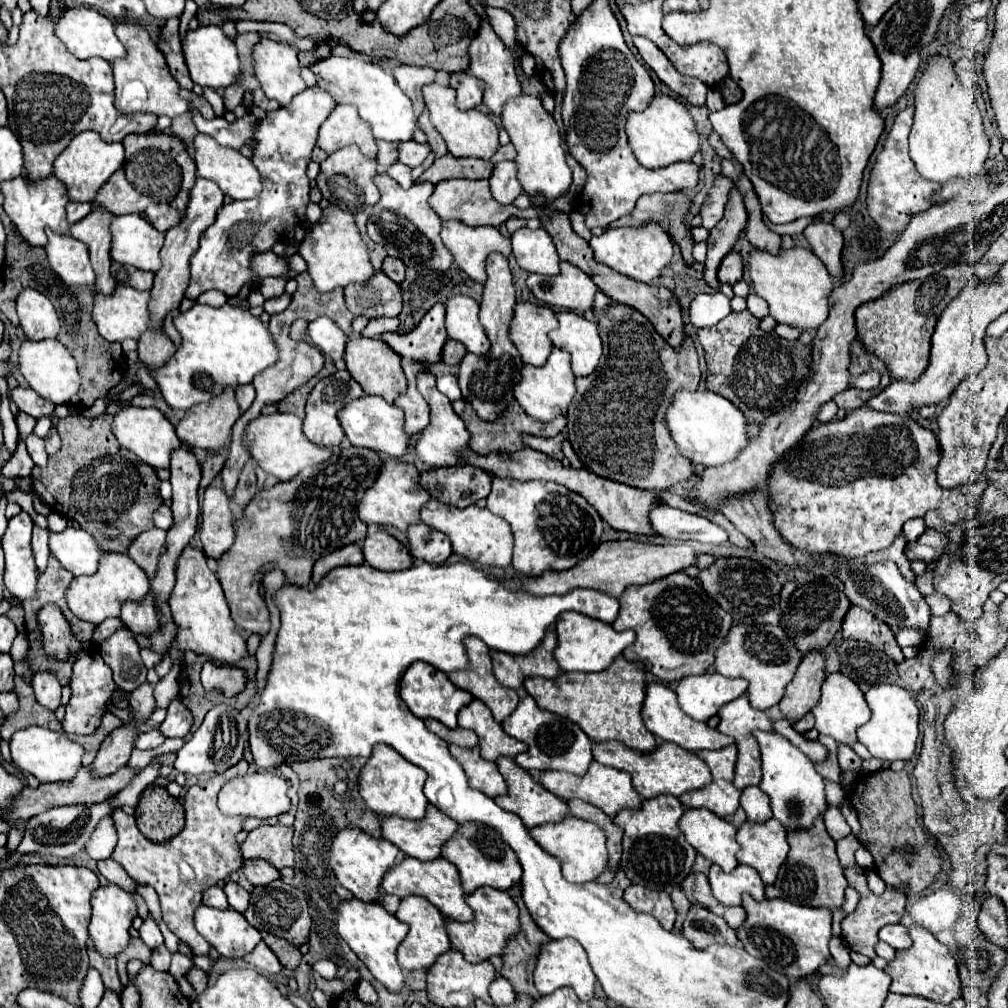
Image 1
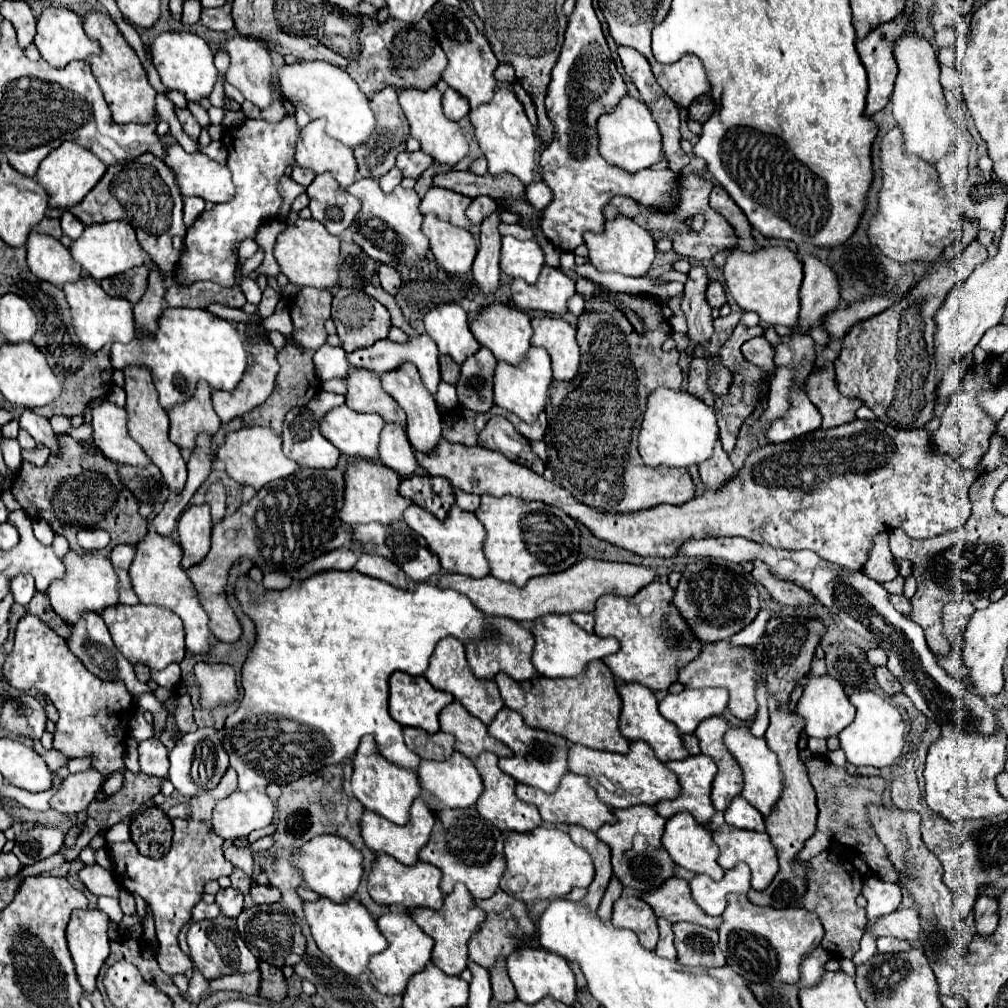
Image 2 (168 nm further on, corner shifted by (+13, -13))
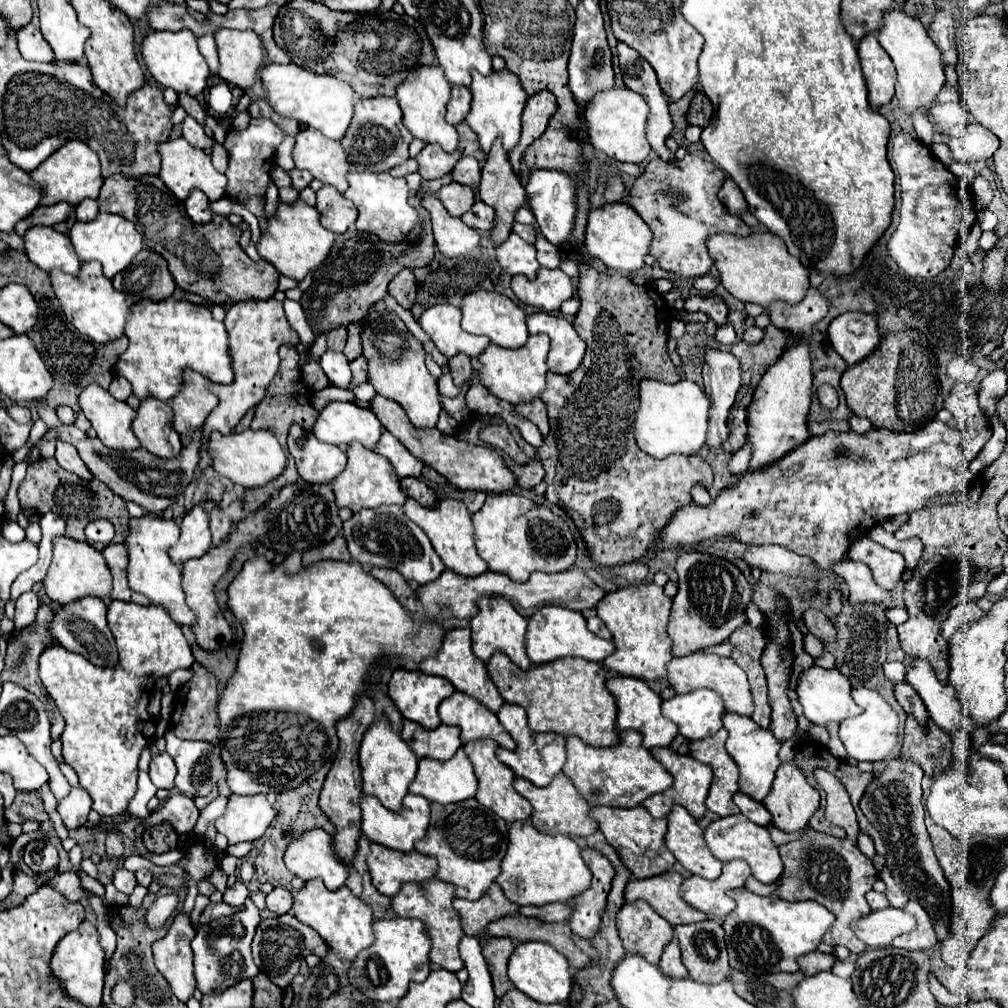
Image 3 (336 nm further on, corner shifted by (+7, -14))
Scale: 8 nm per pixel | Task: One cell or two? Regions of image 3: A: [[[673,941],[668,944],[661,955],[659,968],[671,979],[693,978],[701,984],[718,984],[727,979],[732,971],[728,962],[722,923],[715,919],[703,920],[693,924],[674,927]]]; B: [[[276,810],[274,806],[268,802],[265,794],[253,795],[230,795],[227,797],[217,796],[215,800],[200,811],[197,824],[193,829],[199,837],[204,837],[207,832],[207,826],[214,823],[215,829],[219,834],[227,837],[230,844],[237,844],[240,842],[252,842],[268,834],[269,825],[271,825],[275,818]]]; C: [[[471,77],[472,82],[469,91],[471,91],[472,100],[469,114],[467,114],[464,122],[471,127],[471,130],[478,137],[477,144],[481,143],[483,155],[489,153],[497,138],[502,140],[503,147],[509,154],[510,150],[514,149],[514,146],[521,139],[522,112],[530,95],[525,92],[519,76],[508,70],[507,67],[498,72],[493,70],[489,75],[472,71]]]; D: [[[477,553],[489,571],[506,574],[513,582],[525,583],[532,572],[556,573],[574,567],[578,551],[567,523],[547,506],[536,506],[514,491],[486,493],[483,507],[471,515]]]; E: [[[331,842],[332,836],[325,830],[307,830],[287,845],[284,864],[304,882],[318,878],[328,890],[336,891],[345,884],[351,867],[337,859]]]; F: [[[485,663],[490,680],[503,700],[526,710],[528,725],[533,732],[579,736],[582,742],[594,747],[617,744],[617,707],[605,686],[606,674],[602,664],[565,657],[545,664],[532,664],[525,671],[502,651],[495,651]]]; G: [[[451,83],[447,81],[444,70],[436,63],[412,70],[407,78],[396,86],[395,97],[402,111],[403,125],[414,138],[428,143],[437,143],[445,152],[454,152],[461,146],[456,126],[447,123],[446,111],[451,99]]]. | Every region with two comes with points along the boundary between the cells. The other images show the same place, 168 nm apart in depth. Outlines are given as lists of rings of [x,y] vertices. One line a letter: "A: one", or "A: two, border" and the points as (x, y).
A: two, border (675, 936), (681, 961), (689, 976)
B: two, border (228, 798), (224, 811), (214, 822)
C: one
D: one
E: one
F: one
G: one

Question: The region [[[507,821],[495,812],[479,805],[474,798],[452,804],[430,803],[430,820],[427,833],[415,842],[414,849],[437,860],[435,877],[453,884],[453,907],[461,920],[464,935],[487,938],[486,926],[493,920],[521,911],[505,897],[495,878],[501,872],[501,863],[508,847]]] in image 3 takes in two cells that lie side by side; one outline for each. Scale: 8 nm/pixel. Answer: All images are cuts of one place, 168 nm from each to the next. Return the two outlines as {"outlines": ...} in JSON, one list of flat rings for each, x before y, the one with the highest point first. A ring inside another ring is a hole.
{"outlines":[[[474,798,452,804,430,803,427,833,415,842,414,849,437,860,435,877,453,884,457,898,475,901,495,883,508,847,507,821,479,805]],[[497,883,490,884,485,894,475,901,454,898,453,907,460,917,464,935,480,940,487,938,486,926,490,922,522,910,518,904,505,897]]]}

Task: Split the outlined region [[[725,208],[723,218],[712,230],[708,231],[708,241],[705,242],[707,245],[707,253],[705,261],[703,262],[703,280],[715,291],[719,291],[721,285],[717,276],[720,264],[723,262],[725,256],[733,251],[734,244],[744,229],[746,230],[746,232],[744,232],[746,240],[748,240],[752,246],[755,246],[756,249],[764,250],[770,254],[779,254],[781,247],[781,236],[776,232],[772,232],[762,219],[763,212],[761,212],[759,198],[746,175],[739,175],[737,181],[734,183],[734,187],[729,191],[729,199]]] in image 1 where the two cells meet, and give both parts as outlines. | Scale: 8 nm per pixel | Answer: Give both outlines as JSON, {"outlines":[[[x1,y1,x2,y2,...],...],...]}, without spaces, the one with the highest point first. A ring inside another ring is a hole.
{"outlines":[[[739,175,734,183,740,194,743,194,743,202,747,211,747,222,744,232,746,240,756,249,764,250,770,254,779,254,781,241,779,234,764,223,763,212,756,191,746,175]],[[732,187,729,191,728,203,724,216,712,230,708,231,707,253,703,262,703,280,715,291,720,290,721,283,717,272,726,255,733,251,734,244,746,227,747,211,743,202,743,194]]]}

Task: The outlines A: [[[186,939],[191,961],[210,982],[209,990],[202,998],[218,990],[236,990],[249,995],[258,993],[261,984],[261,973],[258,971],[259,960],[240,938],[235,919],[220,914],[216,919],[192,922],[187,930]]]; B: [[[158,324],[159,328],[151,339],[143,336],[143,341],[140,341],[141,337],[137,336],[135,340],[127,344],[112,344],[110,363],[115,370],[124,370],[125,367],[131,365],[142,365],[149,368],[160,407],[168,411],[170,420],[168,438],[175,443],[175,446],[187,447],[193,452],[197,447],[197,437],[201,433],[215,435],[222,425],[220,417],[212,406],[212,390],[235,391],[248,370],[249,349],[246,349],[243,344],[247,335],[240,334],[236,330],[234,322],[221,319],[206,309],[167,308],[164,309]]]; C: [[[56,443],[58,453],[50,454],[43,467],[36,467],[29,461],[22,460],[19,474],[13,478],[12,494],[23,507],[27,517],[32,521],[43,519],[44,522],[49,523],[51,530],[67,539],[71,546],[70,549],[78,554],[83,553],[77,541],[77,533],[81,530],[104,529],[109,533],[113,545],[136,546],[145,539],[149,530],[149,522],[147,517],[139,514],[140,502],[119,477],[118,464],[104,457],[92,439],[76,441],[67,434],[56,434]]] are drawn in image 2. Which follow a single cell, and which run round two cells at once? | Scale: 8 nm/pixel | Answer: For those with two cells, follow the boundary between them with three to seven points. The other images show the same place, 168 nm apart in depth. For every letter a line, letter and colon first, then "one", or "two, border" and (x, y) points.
A: two, border (257, 970), (225, 974), (212, 978), (209, 981)
B: two, border (212, 389), (204, 381), (200, 381), (194, 393), (186, 401), (173, 406), (168, 412)
C: one

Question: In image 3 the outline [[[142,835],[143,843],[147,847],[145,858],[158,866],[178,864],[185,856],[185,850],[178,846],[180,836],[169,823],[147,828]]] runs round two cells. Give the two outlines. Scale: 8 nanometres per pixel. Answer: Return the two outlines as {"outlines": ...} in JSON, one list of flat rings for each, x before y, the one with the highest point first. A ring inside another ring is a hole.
{"outlines":[[[169,823,147,828,142,835,145,847,153,854,162,854,179,847,178,838,180,836,174,832,174,828]],[[177,847,175,850,169,850,169,852,163,852,162,854,153,854,147,850,144,856,158,866,170,866,171,864,178,864,182,860,185,856,185,850]]]}

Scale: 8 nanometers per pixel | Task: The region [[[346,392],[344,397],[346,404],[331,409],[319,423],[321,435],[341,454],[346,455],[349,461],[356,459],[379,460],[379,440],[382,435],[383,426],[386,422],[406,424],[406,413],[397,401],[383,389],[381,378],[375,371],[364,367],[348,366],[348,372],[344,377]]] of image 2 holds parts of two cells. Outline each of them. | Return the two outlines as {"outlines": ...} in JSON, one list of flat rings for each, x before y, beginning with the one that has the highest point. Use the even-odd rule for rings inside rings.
{"outlines":[[[349,365,344,380,344,397,349,409,359,413,376,413,386,422,406,424,405,411,383,389,381,378,375,371]],[[346,404,331,409,319,423,321,435,349,461,379,460,379,440,386,421,376,413,359,413]]]}

